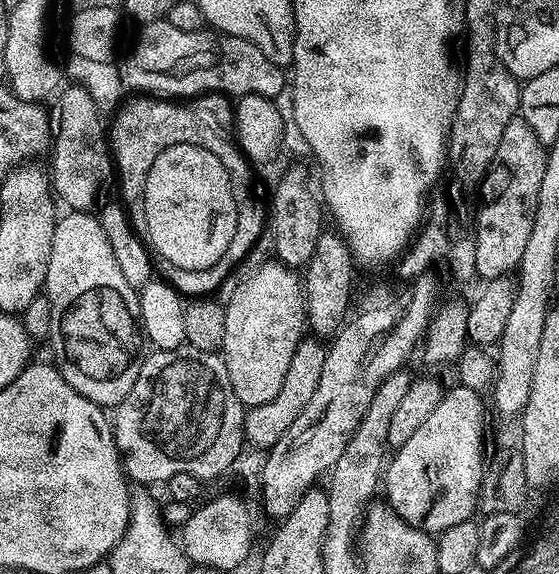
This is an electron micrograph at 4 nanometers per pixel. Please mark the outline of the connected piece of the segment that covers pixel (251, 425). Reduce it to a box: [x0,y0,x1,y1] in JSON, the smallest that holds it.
[243,337,327,449]

